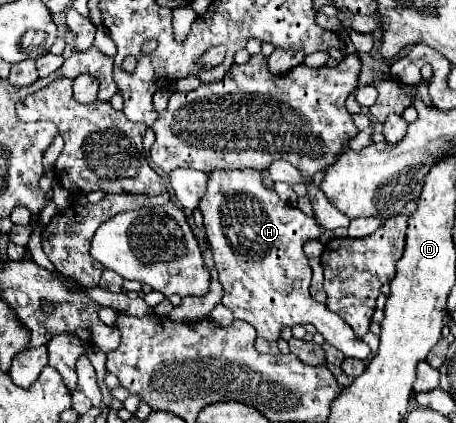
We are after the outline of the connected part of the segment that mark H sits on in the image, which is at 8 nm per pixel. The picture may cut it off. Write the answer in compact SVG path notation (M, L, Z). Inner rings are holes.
M255 169L211 171L199 211L209 233L215 269L225 289L221 303L233 311L235 319L251 323L257 335L267 341L279 341L281 327L311 323L345 357L369 359L367 343L357 339L339 315L309 295L311 267L303 245L311 239L321 239L323 229L315 217L283 203L275 189L263 185L263 177Z

